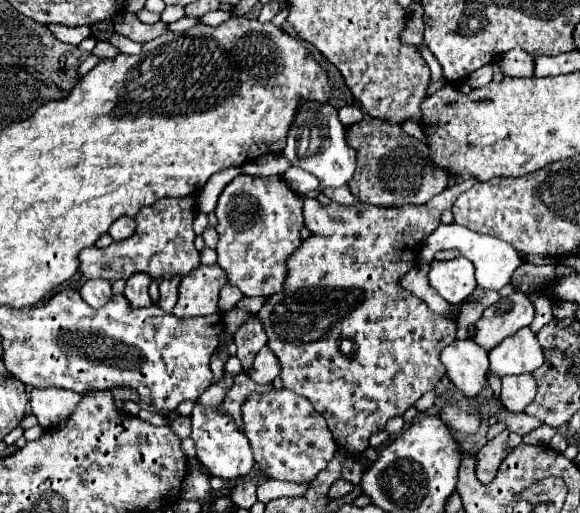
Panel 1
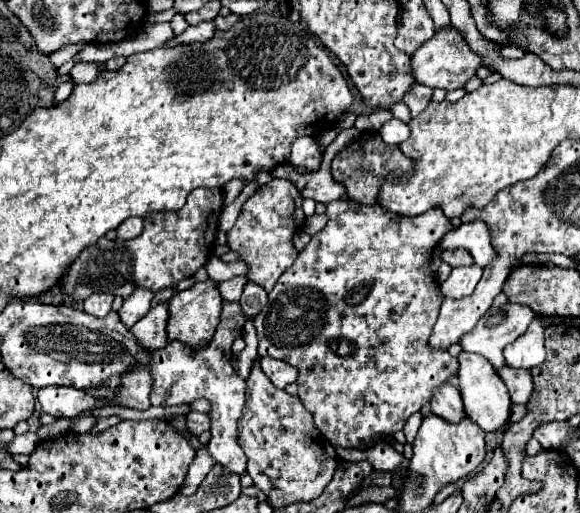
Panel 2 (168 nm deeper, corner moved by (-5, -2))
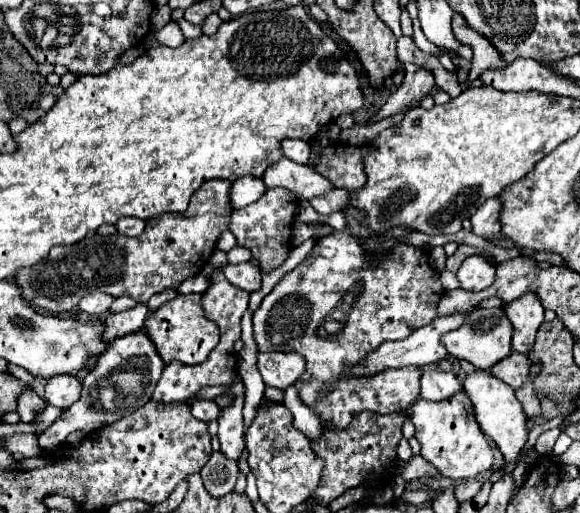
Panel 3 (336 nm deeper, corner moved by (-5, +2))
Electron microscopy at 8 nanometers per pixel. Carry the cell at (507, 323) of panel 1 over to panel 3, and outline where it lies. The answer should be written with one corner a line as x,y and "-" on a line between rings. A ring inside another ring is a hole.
477,307
473,309
473,313
469,313
469,321
465,321
461,329
445,333
441,341
449,357
467,361
475,369
489,369
491,365
495,365
497,361
505,359
511,353
511,335
513,335
513,325
509,323
501,307
499,309
479,309

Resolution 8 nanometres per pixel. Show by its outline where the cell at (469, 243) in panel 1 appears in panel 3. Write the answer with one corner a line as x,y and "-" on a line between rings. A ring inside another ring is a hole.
487,199
471,217
473,223
473,233
479,237
491,237
495,233
501,231
501,223
499,223
499,209
501,209
501,201

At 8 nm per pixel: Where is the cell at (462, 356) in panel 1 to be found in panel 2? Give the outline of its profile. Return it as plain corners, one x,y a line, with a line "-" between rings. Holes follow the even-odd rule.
461,351
457,359
459,359
459,371
457,371
459,391
461,391
461,397
465,403
465,413
469,415
469,419
473,423
477,423
483,431
507,429
507,421
509,421
509,413
511,413
511,399
509,399
505,383
501,381
501,377
493,369
493,365
489,365
489,361
485,361
485,357
481,357
477,353
467,353
467,351

